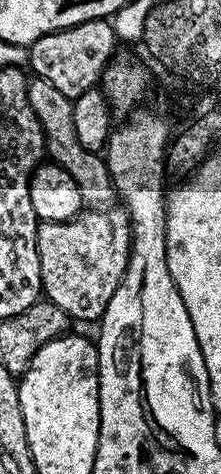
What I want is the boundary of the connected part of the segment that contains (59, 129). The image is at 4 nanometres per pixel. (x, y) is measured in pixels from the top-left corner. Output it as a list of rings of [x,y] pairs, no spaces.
[[[32,78],[28,81],[28,101],[44,131],[47,159],[51,163],[60,164],[62,170],[66,170],[66,174],[74,178],[78,190],[82,190],[82,198],[89,209],[107,209],[118,196],[114,177],[108,170],[108,160],[101,153],[88,152],[86,146],[78,142],[78,134],[74,131],[72,100],[66,98],[66,94],[54,90],[50,82]]]

